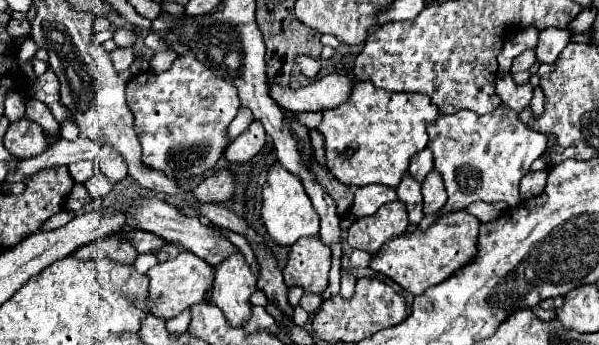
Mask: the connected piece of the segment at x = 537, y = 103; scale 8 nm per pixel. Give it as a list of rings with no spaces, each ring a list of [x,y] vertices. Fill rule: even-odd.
[[[540,87],[534,89],[534,99],[530,103],[530,109],[532,109],[532,115],[534,117],[540,117],[540,113],[544,111],[544,95],[542,95],[542,89]]]

